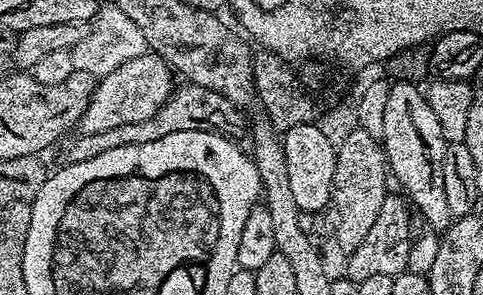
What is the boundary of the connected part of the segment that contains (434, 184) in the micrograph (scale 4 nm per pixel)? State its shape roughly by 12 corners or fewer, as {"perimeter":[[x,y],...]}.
{"perimeter":[[393,83],[379,139],[388,171],[432,228],[454,217],[448,141],[427,95]]}

